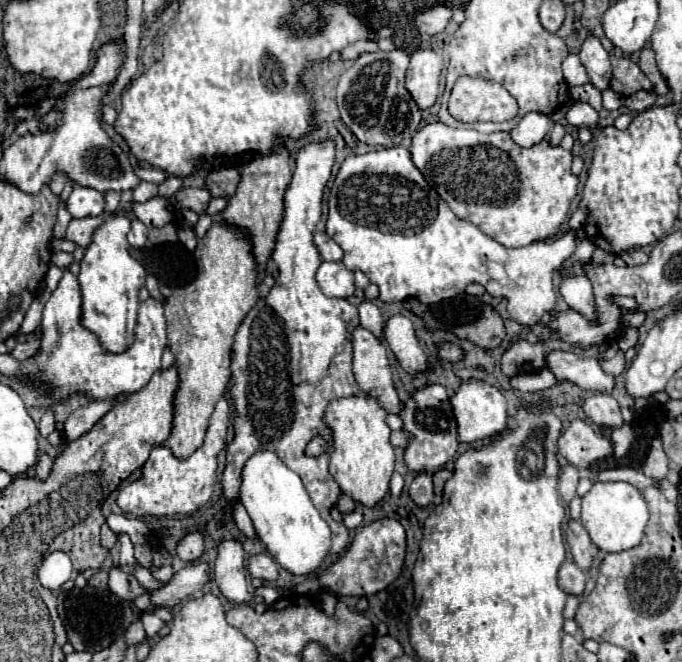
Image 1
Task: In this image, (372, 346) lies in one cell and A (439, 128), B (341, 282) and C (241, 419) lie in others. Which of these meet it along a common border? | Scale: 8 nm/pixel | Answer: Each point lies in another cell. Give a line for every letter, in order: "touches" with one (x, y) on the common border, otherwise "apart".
A: apart
B: apart
C: touches (351, 359)

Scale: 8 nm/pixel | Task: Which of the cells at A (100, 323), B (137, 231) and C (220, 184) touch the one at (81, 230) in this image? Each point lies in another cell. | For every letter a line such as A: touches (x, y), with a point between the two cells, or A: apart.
A: touches (94, 232)
B: apart
C: apart

